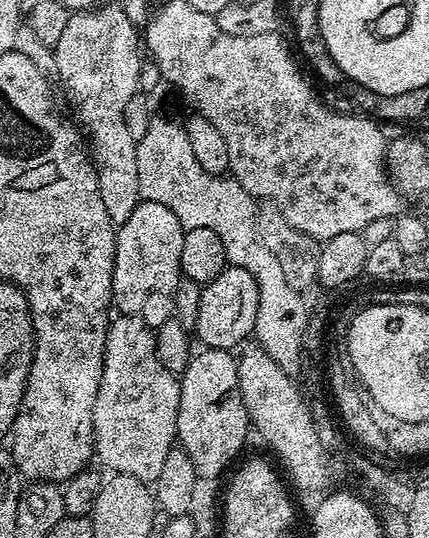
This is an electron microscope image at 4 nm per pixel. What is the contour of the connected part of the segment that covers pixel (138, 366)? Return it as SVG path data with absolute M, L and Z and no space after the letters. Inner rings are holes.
M115 315L110 321L110 329L106 332L106 349L104 350L104 370L100 378L100 390L94 403L94 451L97 459L102 459L114 474L131 476L143 482L153 482L160 478L160 469L164 467L164 458L168 458L171 448L175 447L178 431L176 430L176 414L180 406L179 377L160 366L160 358L156 358L155 329L150 328L143 320L135 316Z

